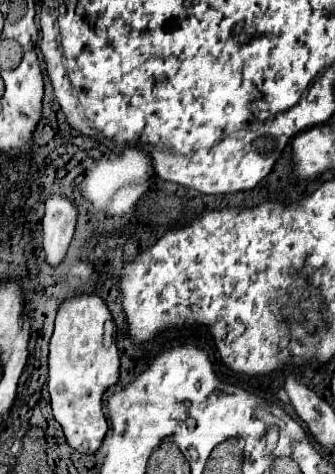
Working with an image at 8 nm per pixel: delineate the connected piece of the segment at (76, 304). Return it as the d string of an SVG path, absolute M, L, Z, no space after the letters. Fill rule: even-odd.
M78 294L64 300L56 312L56 328L50 340L50 376L48 376L48 390L52 400L52 412L56 422L62 426L64 436L72 448L84 454L92 454L100 448L102 438L108 430L106 416L102 412L102 396L108 386L118 382L118 368L120 356L116 346L116 326L112 324L112 314L98 294Z

